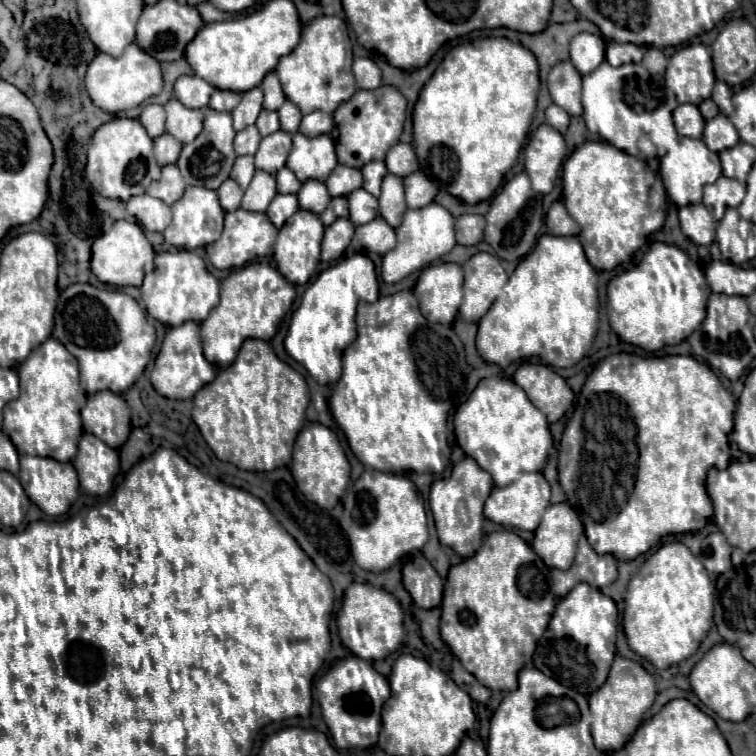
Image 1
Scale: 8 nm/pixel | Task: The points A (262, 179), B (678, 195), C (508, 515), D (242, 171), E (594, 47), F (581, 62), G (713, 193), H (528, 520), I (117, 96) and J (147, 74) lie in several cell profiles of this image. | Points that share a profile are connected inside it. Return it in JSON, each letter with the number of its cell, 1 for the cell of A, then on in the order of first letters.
{"A":1,"B":2,"C":3,"D":4,"E":5,"F":5,"G":6,"H":3,"I":7,"J":7}

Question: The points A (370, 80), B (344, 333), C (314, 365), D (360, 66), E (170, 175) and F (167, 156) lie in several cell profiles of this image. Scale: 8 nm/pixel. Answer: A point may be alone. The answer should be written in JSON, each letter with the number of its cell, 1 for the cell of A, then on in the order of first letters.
{"A":1,"B":2,"C":2,"D":1,"E":3,"F":4}

